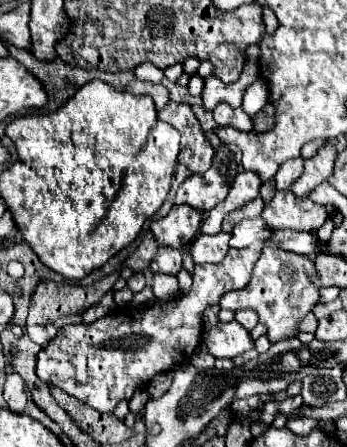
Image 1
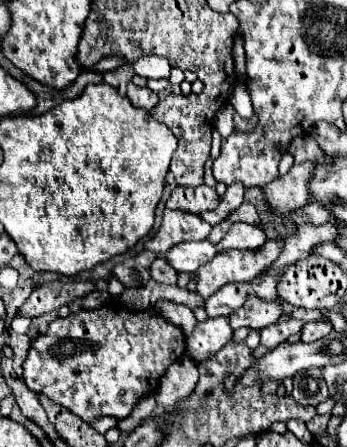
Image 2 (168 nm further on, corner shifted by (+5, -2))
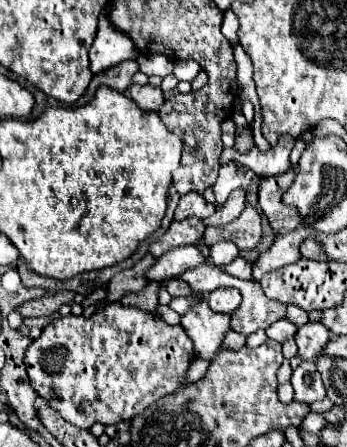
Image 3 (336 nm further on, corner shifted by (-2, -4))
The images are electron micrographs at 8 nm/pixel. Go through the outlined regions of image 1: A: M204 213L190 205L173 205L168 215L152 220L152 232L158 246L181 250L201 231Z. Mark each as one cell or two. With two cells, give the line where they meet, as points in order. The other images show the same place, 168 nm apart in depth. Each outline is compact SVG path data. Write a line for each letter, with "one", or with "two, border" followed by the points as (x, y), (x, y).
A: one

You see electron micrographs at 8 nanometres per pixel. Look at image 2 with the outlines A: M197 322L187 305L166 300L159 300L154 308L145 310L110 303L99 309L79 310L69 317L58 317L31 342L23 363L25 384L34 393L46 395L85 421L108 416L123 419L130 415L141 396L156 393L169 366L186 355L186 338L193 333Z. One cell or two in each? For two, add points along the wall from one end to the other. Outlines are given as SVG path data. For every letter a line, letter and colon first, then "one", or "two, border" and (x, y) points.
A: two, border (154, 307), (170, 323), (174, 324), (185, 338)

